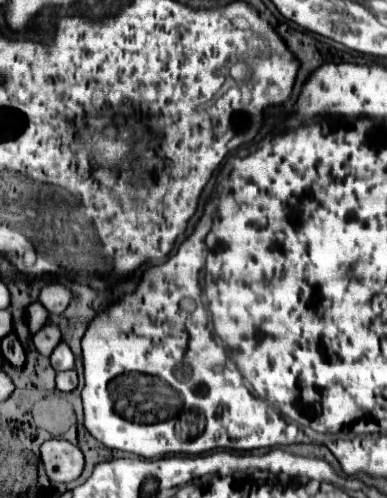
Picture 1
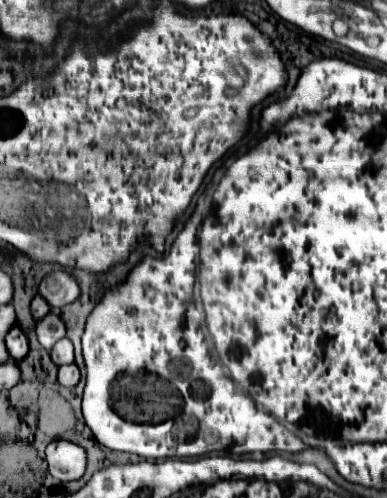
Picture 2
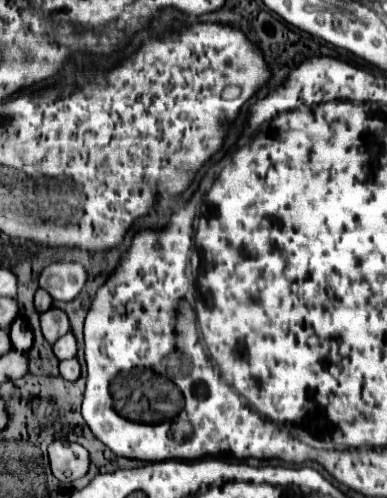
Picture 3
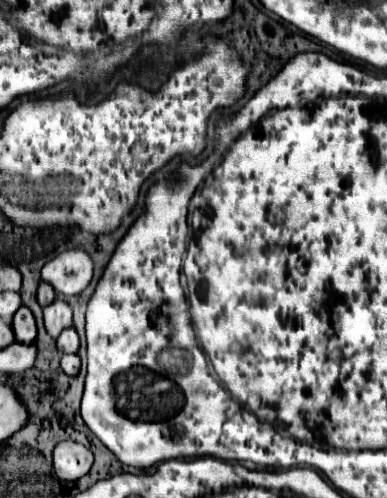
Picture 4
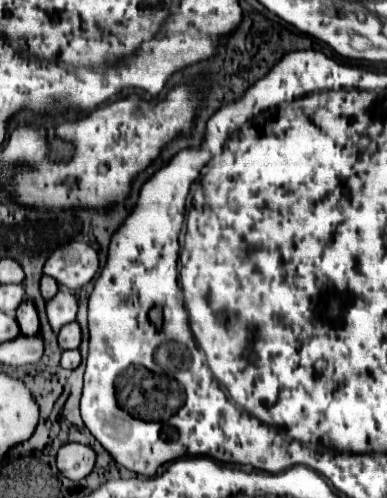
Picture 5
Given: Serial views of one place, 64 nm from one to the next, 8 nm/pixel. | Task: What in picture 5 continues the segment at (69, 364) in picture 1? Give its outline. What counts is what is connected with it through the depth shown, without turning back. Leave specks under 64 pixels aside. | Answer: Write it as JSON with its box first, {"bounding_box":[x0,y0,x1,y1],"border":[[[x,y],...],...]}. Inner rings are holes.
{"bounding_box":[58,322,82,350],"border":[[[70,322],[66,324],[60,332],[58,332],[58,344],[62,350],[74,350],[80,346],[80,338],[82,338],[82,332],[80,332],[80,326],[78,322]]]}

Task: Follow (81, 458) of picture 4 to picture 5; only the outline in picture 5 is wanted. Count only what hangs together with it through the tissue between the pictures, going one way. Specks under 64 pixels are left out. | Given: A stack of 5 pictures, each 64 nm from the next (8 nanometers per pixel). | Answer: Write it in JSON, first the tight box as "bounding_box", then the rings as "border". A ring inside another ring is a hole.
{"bounding_box":[56,444,96,482],"border":[[[66,444],[58,450],[56,458],[58,470],[74,482],[86,478],[92,472],[94,462],[96,462],[96,452],[86,444]]]}

